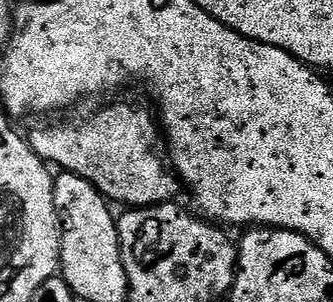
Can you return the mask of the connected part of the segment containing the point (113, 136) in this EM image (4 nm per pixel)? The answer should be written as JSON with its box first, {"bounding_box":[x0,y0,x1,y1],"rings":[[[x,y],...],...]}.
{"bounding_box":[28,102,180,208],"rings":[[[118,102],[91,118],[82,118],[79,122],[54,122],[50,127],[42,126],[28,134],[28,141],[42,161],[59,171],[68,174],[79,174],[88,180],[102,193],[102,197],[111,203],[123,202],[126,208],[143,206],[160,206],[170,204],[180,191],[180,179],[168,165],[167,159],[158,151],[160,142],[160,126],[155,115],[144,107],[129,106],[126,102]]]}

